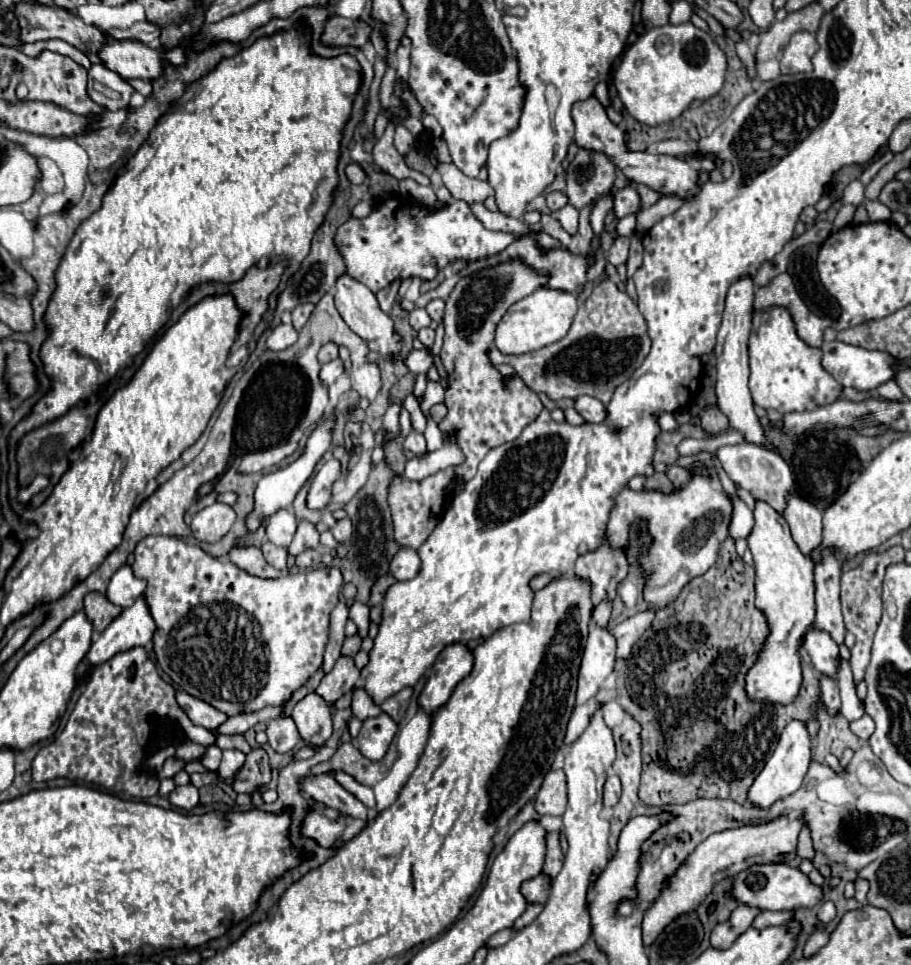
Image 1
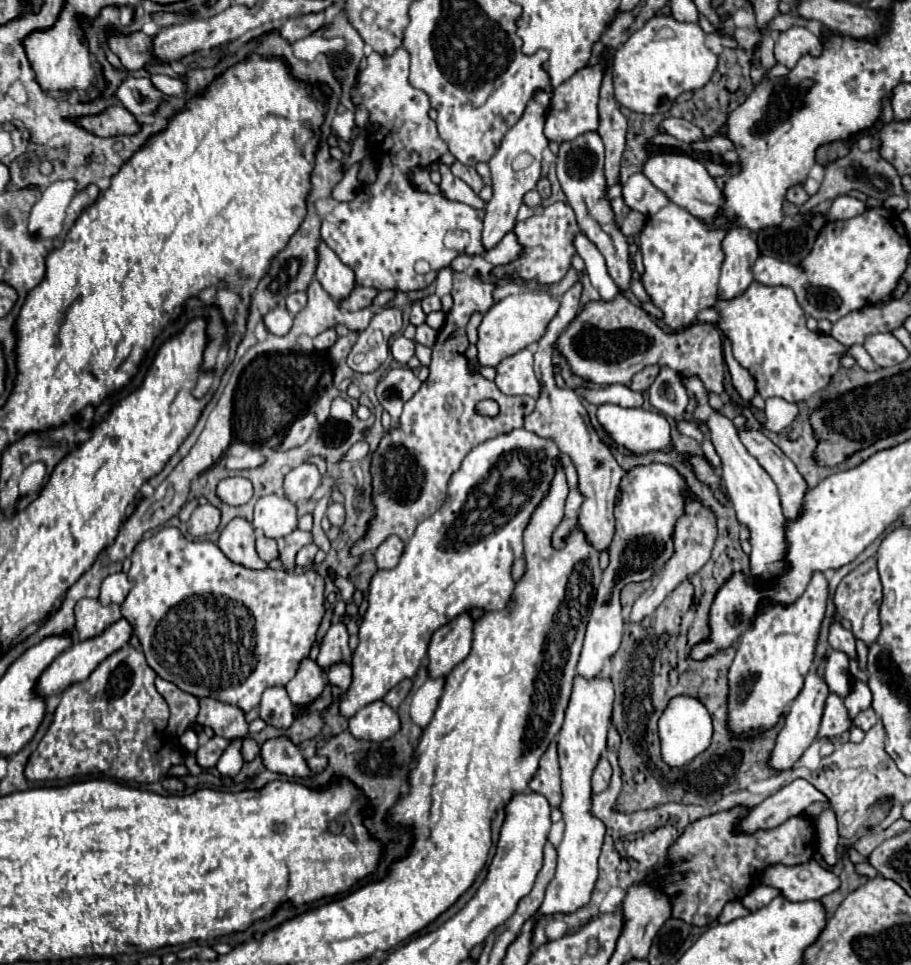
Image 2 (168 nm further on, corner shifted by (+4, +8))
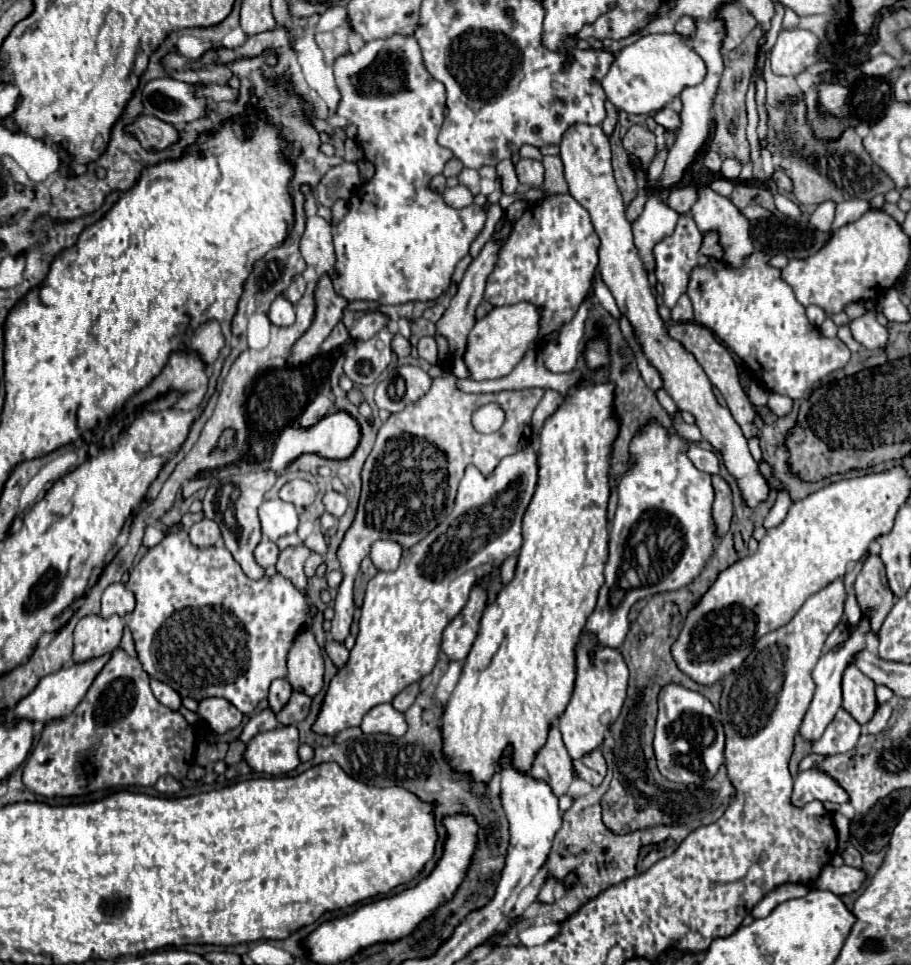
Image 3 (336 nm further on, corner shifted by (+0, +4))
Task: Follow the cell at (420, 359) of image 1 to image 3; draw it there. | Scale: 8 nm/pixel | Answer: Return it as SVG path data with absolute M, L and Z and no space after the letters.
M395 334L393 342L391 342L391 348L393 348L393 352L395 352L399 358L407 358L407 356L411 354L411 344L409 344L409 340L405 340L401 334Z

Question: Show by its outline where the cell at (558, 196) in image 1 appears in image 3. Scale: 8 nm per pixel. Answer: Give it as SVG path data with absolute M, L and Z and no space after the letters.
M521 160L519 166L515 166L517 170L517 178L521 184L525 186L533 186L533 188L543 188L545 182L545 168L541 162L537 160Z

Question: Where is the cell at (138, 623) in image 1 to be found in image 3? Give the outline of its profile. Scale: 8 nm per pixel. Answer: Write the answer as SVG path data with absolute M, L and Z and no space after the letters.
M103 654L99 658L91 658L85 662L75 662L69 668L61 668L59 672L53 672L49 676L45 676L33 692L29 692L13 710L15 718L27 718L27 720L43 720L49 722L51 718L65 718L67 714L71 714L71 710L75 710L75 706L83 700L83 696L87 694L89 686L93 684L95 676L101 672L101 668L107 664L107 660L111 658L111 654Z

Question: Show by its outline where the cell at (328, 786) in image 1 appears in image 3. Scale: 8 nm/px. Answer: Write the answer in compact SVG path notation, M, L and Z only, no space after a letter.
M281 726L271 732L257 734L245 750L245 760L255 772L283 776L295 770L301 760L297 758L299 734L295 726Z

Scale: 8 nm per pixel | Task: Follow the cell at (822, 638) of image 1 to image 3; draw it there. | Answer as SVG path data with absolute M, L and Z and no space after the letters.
M849 664L843 674L843 708L859 722L867 724L875 714L875 682L867 678L855 664Z

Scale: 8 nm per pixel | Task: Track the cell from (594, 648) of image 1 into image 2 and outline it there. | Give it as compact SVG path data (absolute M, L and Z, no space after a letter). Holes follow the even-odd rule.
M667 464L635 466L633 470L629 470L629 474L623 476L619 484L621 498L615 506L615 538L609 546L609 566L603 572L603 580L587 622L581 658L577 664L577 674L581 674L583 678L595 678L601 672L605 658L611 658L623 640L625 622L619 602L621 590L629 582L651 580L657 568L663 568L675 552L675 544L671 538L675 524L685 510L685 502L697 500L691 490L689 496L685 496L683 490L689 490L687 480L677 472L677 468ZM635 566L641 566L641 570L637 570Z

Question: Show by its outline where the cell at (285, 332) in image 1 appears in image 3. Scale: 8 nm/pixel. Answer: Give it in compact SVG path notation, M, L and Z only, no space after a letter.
M279 296L269 310L269 320L275 326L291 326L295 322L295 308L291 306L289 300Z

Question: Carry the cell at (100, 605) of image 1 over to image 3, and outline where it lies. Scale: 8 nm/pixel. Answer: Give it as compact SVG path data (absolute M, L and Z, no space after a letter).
M97 614L81 618L75 628L73 660L85 662L85 660L97 658L101 654L113 652L121 642L123 628L125 628L123 620L117 614L113 614L109 618L103 618Z

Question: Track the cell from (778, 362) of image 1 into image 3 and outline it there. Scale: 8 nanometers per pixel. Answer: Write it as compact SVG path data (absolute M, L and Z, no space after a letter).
M715 234L703 236L701 254L713 256L713 264L695 268L687 288L693 302L695 322L707 326L725 346L729 346L769 392L803 398L815 382L841 370L849 358L849 348L839 338L825 338L807 320L805 306L797 302L789 284L779 278L779 270L767 264L769 256L755 252L739 270L721 264L721 246Z

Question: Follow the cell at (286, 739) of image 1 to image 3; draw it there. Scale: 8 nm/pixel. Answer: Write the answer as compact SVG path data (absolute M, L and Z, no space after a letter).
M275 680L271 684L271 688L269 688L269 698L267 698L269 700L269 708L275 714L281 712L285 708L285 704L289 702L291 692L293 692L293 688L291 688L291 684L287 680Z

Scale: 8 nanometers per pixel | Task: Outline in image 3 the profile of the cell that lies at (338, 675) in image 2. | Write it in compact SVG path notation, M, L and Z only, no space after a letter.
M327 640L327 654L329 654L329 658L333 660L333 664L337 668L343 668L347 664L347 660L349 660L349 650L339 642L329 642Z

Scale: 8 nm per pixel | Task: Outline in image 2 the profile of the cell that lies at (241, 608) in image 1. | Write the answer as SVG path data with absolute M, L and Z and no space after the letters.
M165 526L161 528L159 532L155 532L151 538L147 540L141 540L135 550L133 550L133 556L131 556L131 570L129 570L129 580L133 584L127 600L121 604L121 616L131 622L139 642L141 642L141 648L143 648L143 654L147 658L147 664L157 672L157 676L161 676L163 680L169 680L173 682L175 686L179 686L183 692L189 692L197 698L217 698L221 702L227 702L231 706L237 706L241 708L243 712L249 712L251 708L259 706L261 702L261 694L265 688L271 688L271 686L285 686L297 672L297 666L303 658L309 656L309 650L311 650L311 644L315 642L315 634L317 634L317 628L325 616L325 606L323 606L323 590L325 590L325 580L317 574L317 572L303 572L303 574L291 574L287 570L251 570L251 568L245 568L245 566L239 566L235 562L231 562L221 550L217 544L209 542L209 540L189 540L181 534L179 528L173 528L173 526Z

